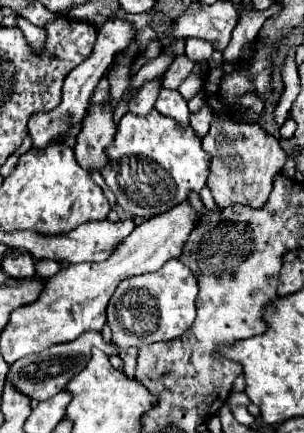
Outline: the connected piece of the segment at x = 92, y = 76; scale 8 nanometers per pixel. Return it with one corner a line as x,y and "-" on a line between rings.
120,17
108,19
108,21
98,29
98,39
96,39
96,45
94,45
92,55
90,55
84,63
80,63
74,71
70,71
70,75
68,75
66,81
64,81
60,107
56,107
54,111
48,111
48,113
38,111
38,113
34,113
34,115
30,117
28,129
30,129
30,135
32,135
34,147
38,147
38,149
46,147
46,145
48,145
50,141
54,141
58,135
66,133
66,131
70,129
70,125
74,125
74,123
78,123
78,121
82,119
82,115
84,115
84,111
86,111
86,107
88,107
88,101
90,101
90,97
92,97
94,87
98,85
98,81
102,79
102,75
108,71
108,67
112,65
114,57
116,57
118,53
122,53
122,51
132,43
134,37
136,37
134,25
132,25
128,19
120,19

